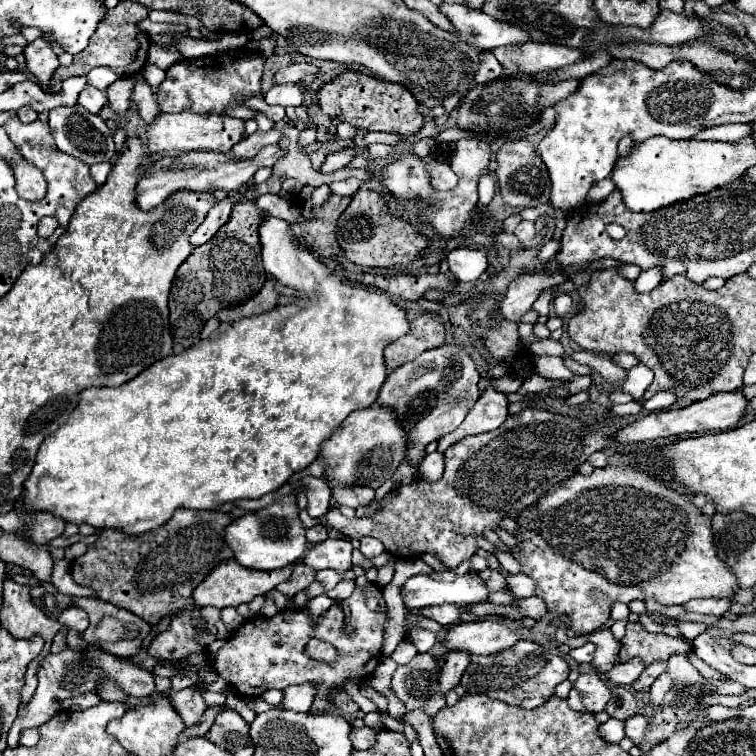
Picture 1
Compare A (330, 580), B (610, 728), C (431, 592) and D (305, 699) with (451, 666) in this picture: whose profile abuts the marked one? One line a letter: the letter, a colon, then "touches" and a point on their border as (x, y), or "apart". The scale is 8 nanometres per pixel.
A: apart
B: apart
C: apart
D: apart

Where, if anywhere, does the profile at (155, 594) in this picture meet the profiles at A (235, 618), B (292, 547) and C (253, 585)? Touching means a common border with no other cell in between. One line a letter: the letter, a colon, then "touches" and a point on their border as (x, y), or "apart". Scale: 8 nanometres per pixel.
A: apart
B: touches (227, 541)
C: touches (205, 578)

